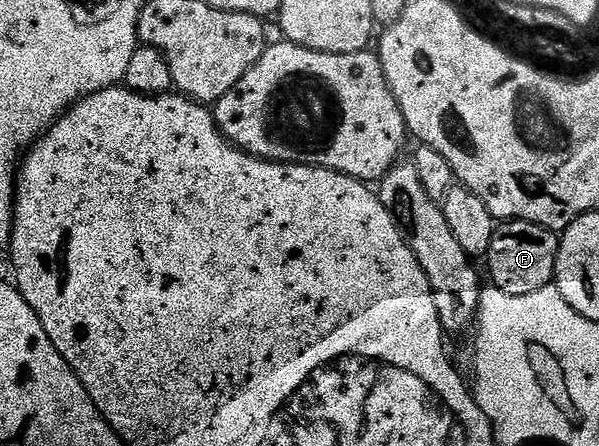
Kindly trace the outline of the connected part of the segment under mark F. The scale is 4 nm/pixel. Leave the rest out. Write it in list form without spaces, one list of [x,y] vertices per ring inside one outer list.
[[[527,220],[502,222],[494,229],[492,246],[484,258],[490,271],[489,283],[506,296],[527,296],[541,288],[551,287],[554,267],[558,261],[559,233],[541,228]]]

